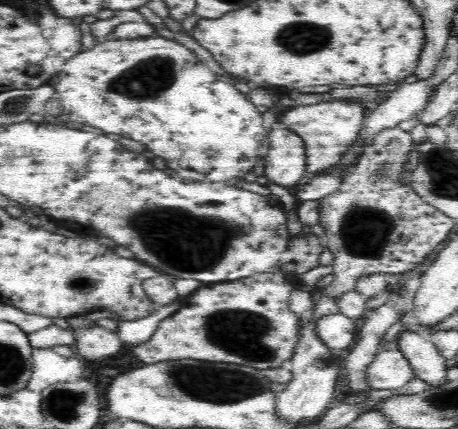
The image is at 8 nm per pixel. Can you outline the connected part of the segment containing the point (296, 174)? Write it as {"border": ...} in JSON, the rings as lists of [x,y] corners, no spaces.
{"border":[[[275,129],[268,135],[271,141],[265,157],[265,173],[271,181],[289,188],[298,184],[307,166],[306,148],[299,134],[289,129]]]}

